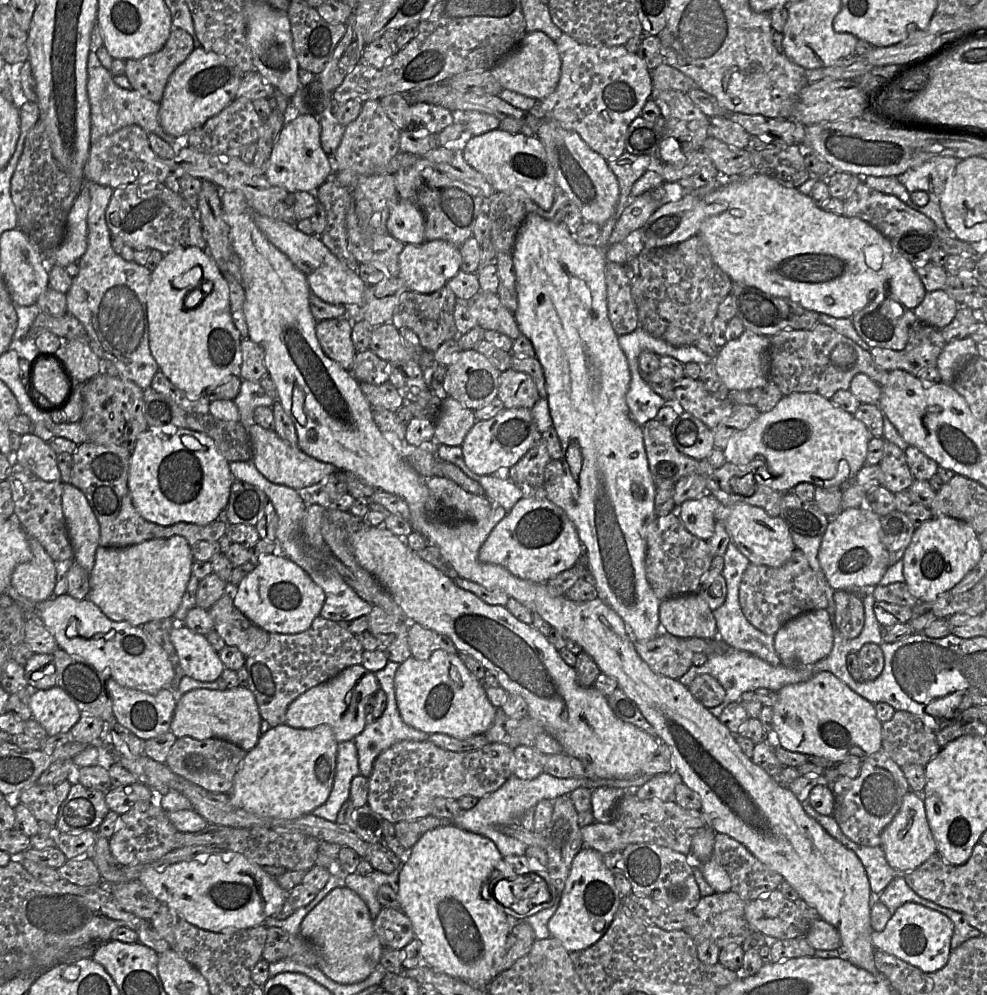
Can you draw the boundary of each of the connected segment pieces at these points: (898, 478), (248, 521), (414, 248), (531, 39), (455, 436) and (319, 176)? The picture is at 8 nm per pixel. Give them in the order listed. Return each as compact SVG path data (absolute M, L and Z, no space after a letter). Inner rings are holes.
M885 441L880 467L881 486L894 494L909 489L915 481L907 464L905 451L892 442Z
M235 480L225 508L225 522L228 525L255 526L262 518L268 502L269 498L261 489Z
M444 240L424 241L421 244L405 244L399 254L399 277L407 289L418 293L432 293L446 286L461 270L460 247Z
M534 31L527 33L521 43L490 71L503 89L541 101L557 87L561 74L561 58L555 41L541 31Z
M447 397L435 421L435 431L430 443L461 446L465 436L477 421L474 411Z
M299 113L292 121L284 123L266 162L264 175L272 185L290 193L314 193L326 180L333 177L334 163L321 147L318 118L311 114Z

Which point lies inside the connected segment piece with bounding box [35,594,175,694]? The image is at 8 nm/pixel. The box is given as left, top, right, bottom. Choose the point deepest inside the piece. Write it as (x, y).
(124, 653)

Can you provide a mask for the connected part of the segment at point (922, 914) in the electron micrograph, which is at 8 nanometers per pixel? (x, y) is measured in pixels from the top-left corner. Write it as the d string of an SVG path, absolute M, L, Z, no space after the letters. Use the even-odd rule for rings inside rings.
M907 902L892 914L884 930L873 931L871 941L876 951L893 955L923 972L936 972L943 968L951 954L954 923L944 914L924 905Z

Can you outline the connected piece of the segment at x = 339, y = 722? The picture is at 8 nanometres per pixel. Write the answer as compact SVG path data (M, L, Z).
M361 665L350 666L292 701L287 708L284 724L297 729L313 729L325 724L332 729L338 743L354 740L367 725L366 700L379 690L380 685L375 673Z

